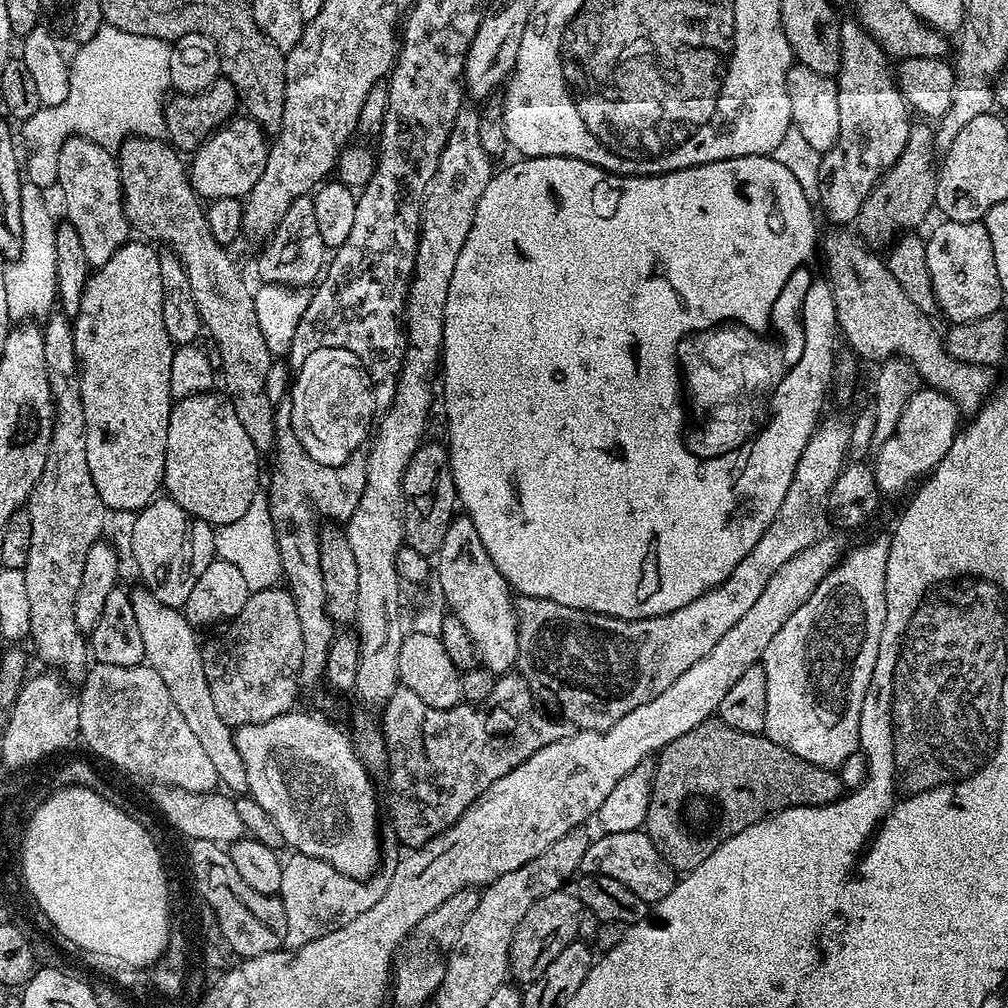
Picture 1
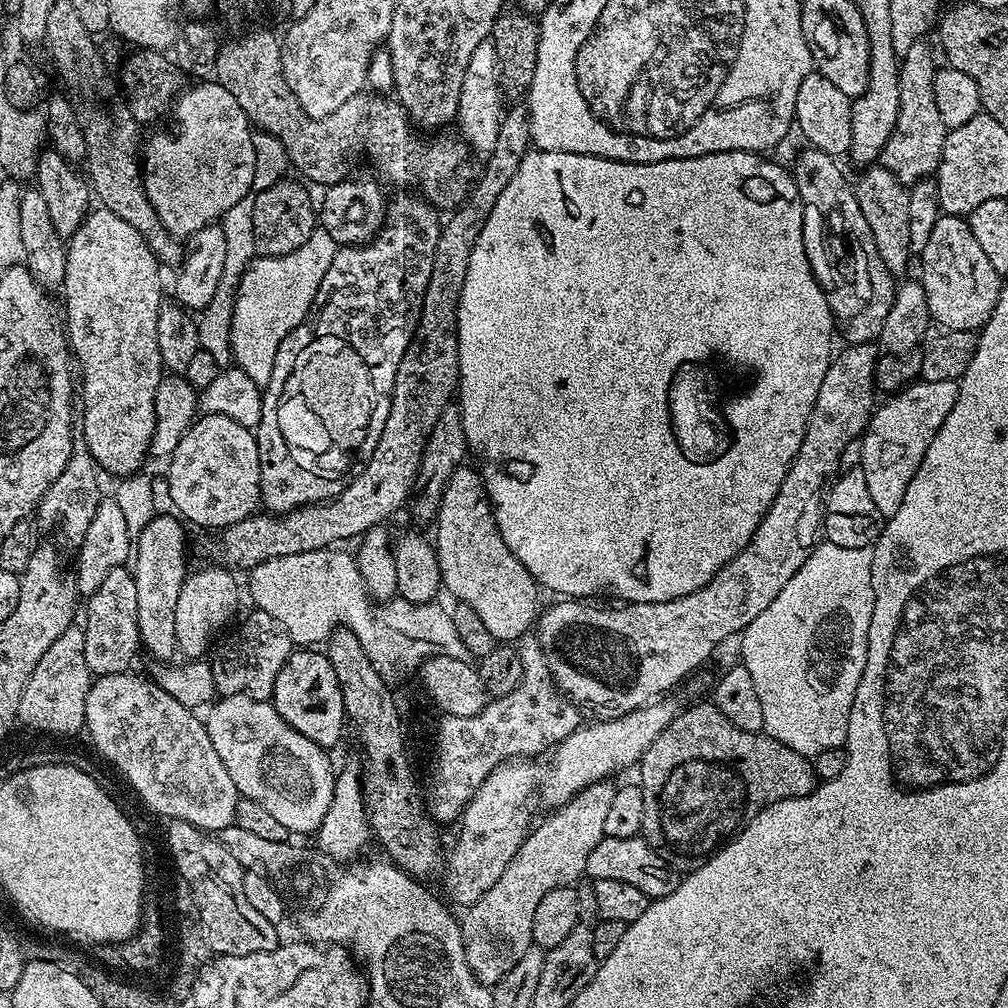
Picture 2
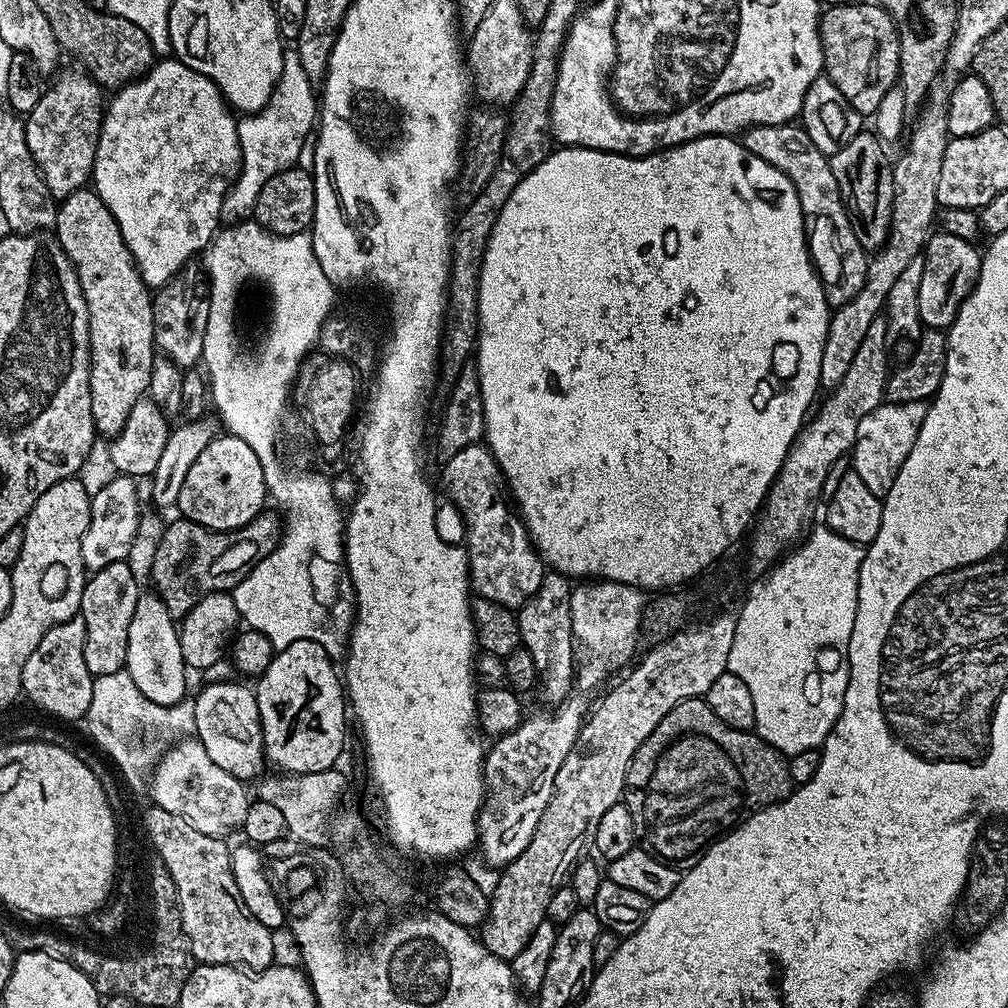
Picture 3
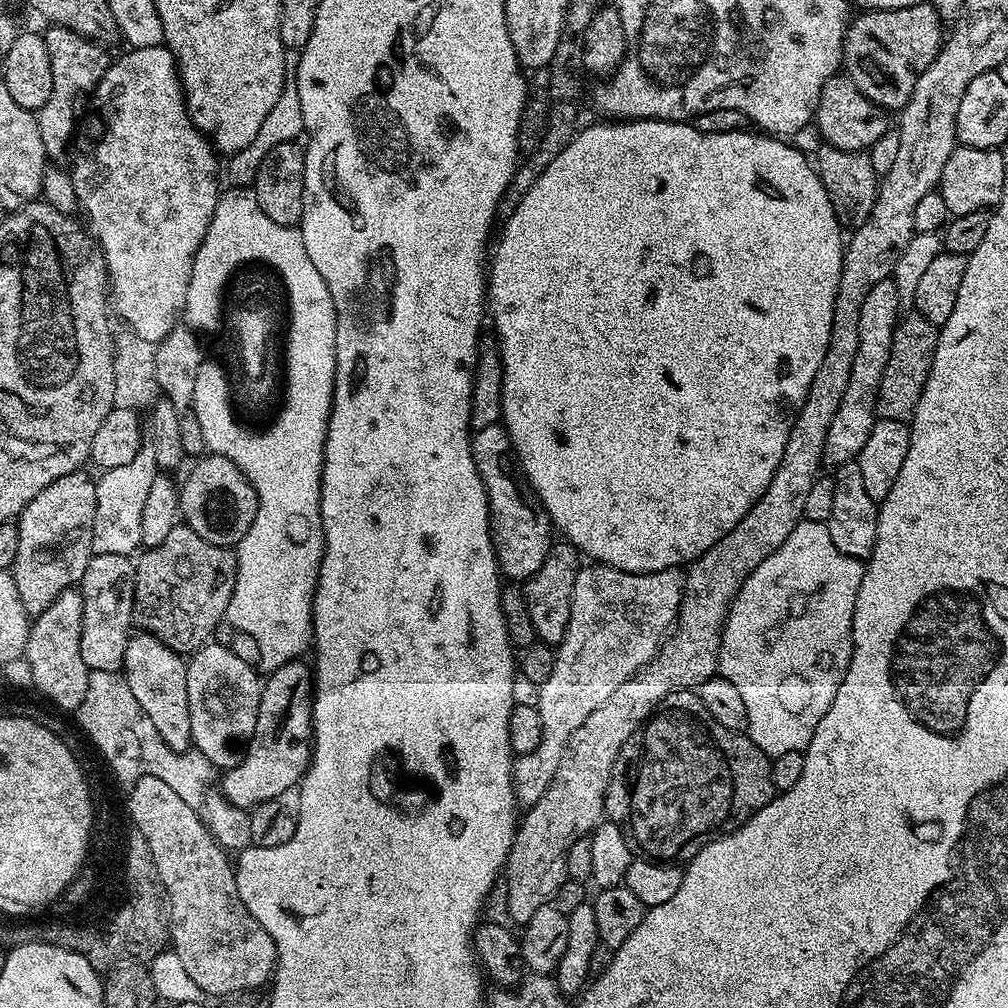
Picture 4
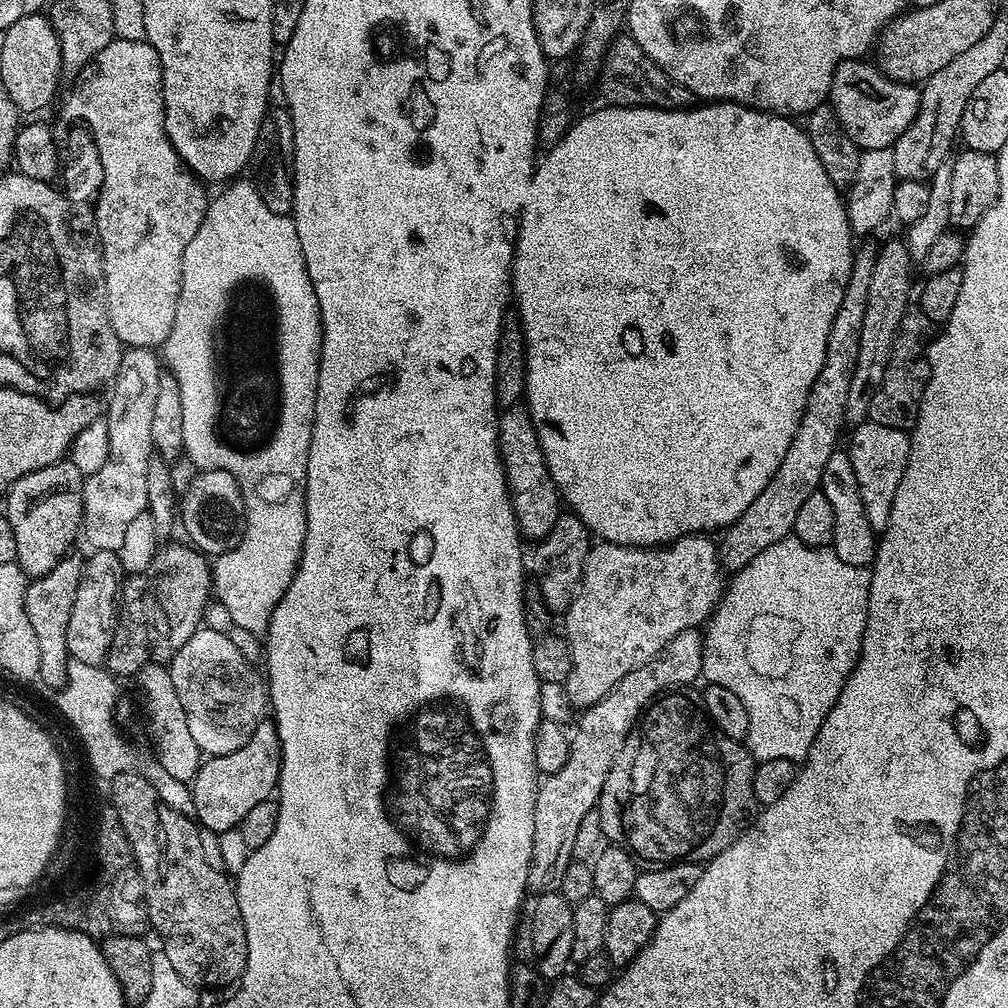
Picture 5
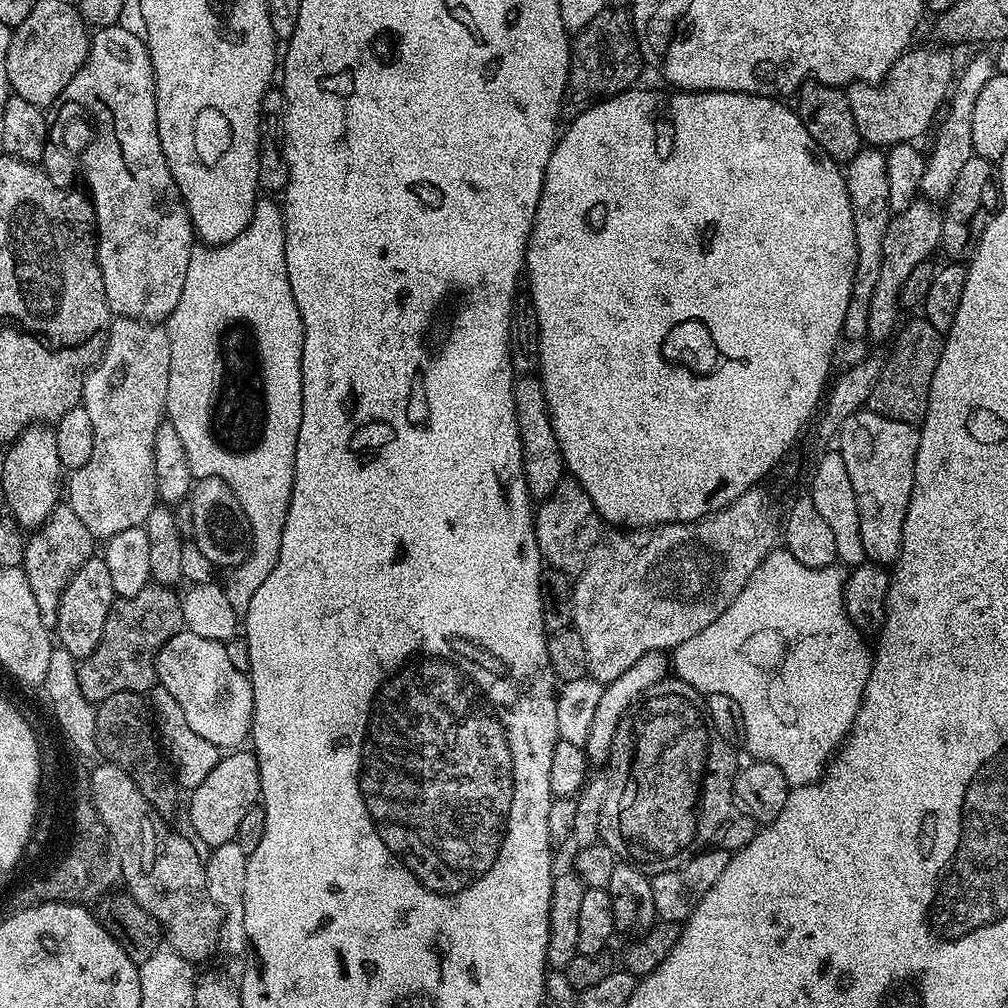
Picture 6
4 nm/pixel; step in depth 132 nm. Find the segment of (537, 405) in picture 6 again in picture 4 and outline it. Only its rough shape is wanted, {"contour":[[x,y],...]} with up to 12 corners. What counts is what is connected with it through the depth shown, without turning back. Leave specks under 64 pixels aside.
{"contour":[[503,423],[475,429],[501,573],[527,582],[554,525]]}

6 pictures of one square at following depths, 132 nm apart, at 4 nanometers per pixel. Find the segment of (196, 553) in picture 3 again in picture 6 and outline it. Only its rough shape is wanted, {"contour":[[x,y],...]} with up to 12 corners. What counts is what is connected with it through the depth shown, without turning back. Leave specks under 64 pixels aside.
{"contour":[[150,582],[117,599],[79,661],[93,702],[157,687],[156,655],[184,628],[181,597]]}

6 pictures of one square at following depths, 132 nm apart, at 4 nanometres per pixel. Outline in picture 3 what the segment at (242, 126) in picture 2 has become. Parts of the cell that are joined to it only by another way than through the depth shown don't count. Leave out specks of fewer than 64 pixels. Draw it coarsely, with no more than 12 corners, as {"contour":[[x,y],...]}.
{"contour":[[157,59],[103,109],[90,184],[149,289],[240,171],[219,86]]}

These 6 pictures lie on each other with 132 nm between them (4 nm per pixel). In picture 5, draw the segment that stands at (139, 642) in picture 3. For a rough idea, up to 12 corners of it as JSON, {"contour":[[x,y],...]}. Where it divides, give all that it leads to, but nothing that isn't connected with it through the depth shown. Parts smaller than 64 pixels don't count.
{"contour":[[164,664],[138,674],[155,759],[191,782],[202,763]]}

